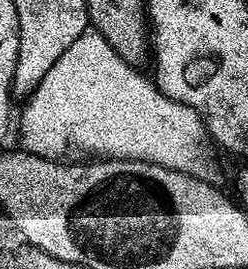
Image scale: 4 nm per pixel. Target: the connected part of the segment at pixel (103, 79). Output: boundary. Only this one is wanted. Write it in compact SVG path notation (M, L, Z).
M89 31L78 35L78 39L74 39L74 43L70 43L70 47L66 47L66 51L62 51L61 57L58 58L58 63L54 63L54 67L50 67L50 71L46 71L46 76L42 78L42 83L38 83L35 91L23 102L24 110L20 113L19 148L25 153L33 153L39 157L49 159L67 158L66 155L71 149L77 149L80 153L92 153L88 155L99 155L104 159L148 161L152 165L161 165L167 169L177 169L183 173L189 173L191 177L199 177L209 183L215 182L216 161L208 154L209 142L206 140L204 120L201 119L200 113L192 105L183 105L174 99L170 99L161 89L156 88L155 84L149 78L147 81L140 72L141 70L137 66L126 64L118 55L118 51L114 51L114 47L110 47L110 43L106 41L101 33Z

